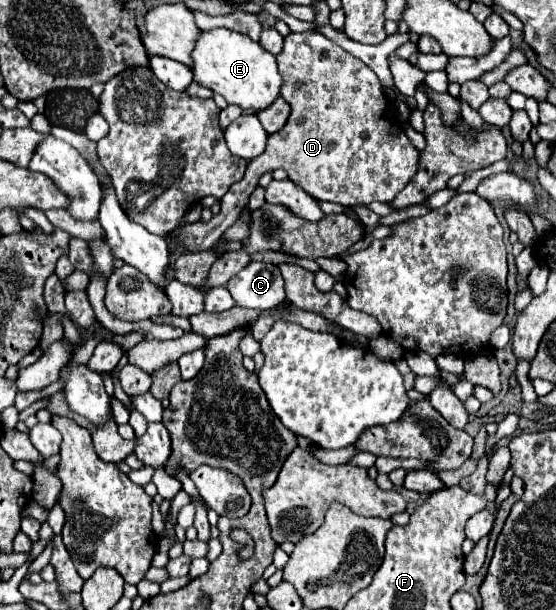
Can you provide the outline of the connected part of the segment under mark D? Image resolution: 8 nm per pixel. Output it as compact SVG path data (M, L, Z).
M303 31L303 33L291 33L285 37L283 51L277 55L279 73L283 75L283 93L281 97L291 105L291 115L281 131L269 137L265 153L251 159L245 171L245 177L231 185L227 195L221 199L221 213L213 215L211 221L183 225L175 233L169 235L169 251L177 249L179 245L187 249L211 249L223 235L227 227L231 227L237 219L241 219L249 195L255 191L259 177L265 171L273 169L285 169L289 179L305 189L309 195L313 195L319 201L331 201L345 207L355 205L369 205L373 201L391 201L417 173L419 163L419 151L413 147L409 137L405 135L401 123L397 123L391 117L391 125L385 117L387 113L387 97L381 89L381 83L377 75L357 57L343 51L339 45L329 41L317 31Z

